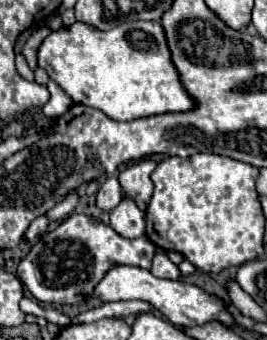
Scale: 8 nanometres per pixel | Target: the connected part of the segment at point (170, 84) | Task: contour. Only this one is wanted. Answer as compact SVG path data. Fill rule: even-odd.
M125 21L109 31L75 23L71 29L53 31L41 43L37 59L39 67L43 67L75 103L101 109L115 121L189 111L195 107L193 97L183 87L171 61L161 23Z

